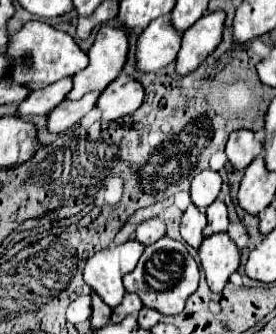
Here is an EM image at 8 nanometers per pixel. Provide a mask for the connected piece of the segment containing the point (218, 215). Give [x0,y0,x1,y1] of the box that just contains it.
[203,200,231,236]

